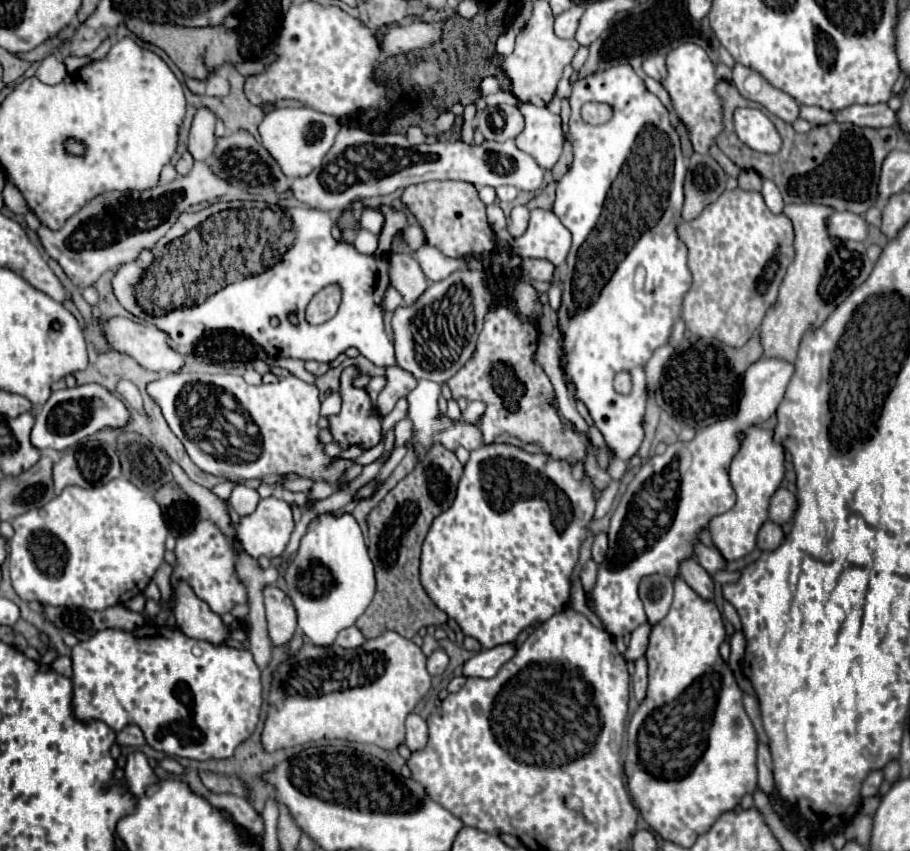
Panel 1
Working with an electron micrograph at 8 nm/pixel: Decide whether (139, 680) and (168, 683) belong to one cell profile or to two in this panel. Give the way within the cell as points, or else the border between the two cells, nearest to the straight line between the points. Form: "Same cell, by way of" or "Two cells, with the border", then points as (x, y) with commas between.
Same cell, by way of (145, 676), (152, 682)

